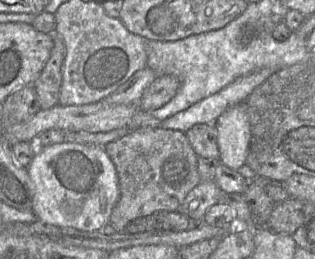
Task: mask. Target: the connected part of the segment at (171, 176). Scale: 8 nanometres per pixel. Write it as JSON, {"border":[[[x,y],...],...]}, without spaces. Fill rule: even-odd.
{"border":[[[162,127],[132,131],[109,142],[104,149],[115,165],[120,189],[107,226],[111,232],[124,233],[129,222],[157,211],[176,211],[188,193],[201,182],[199,156],[185,132]]]}

